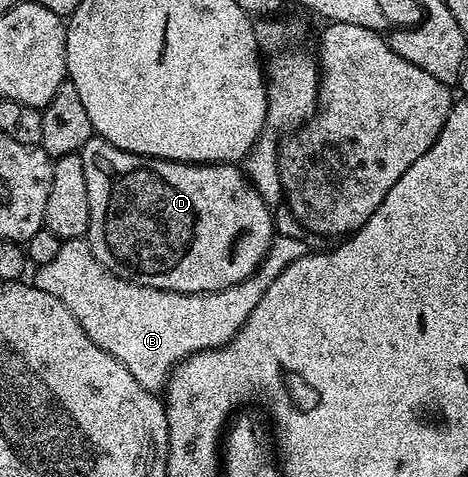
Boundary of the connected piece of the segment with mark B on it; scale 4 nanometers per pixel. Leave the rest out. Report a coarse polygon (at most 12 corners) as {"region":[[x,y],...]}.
{"region":[[278,233],[258,270],[180,293],[116,277],[67,239],[32,282],[158,393],[232,341],[307,254]]}

